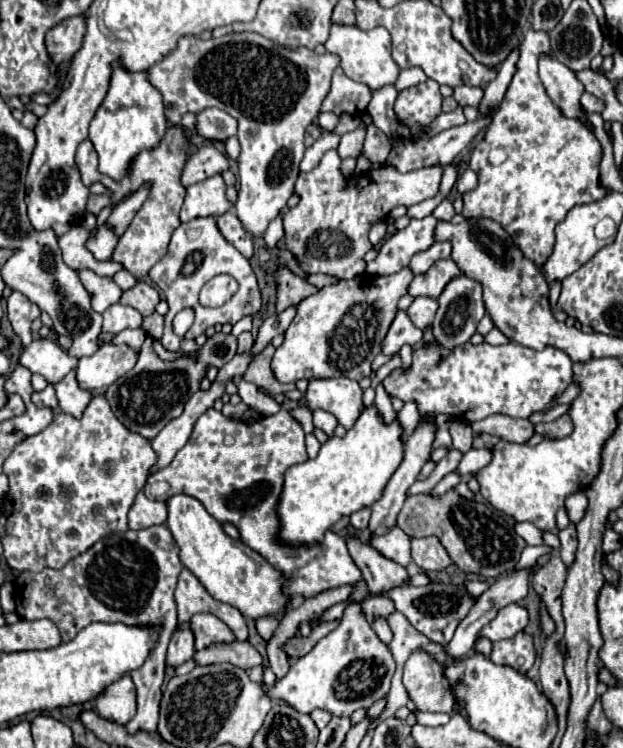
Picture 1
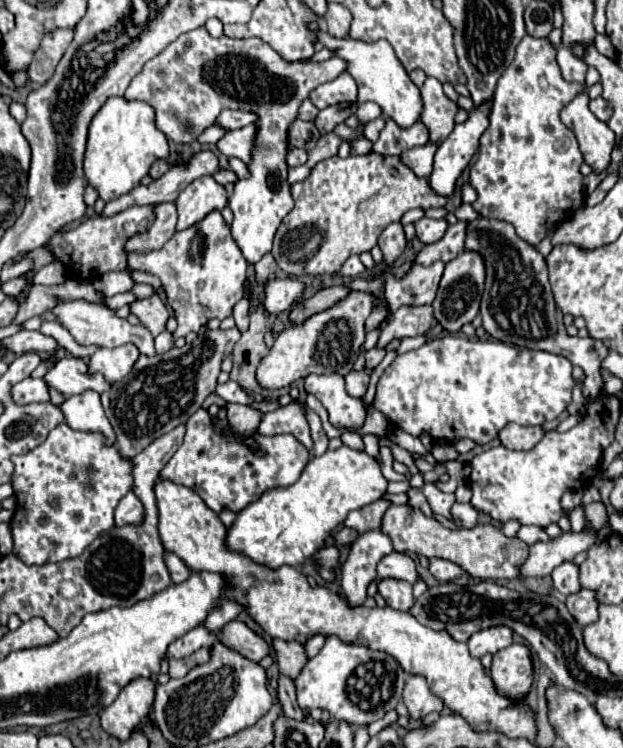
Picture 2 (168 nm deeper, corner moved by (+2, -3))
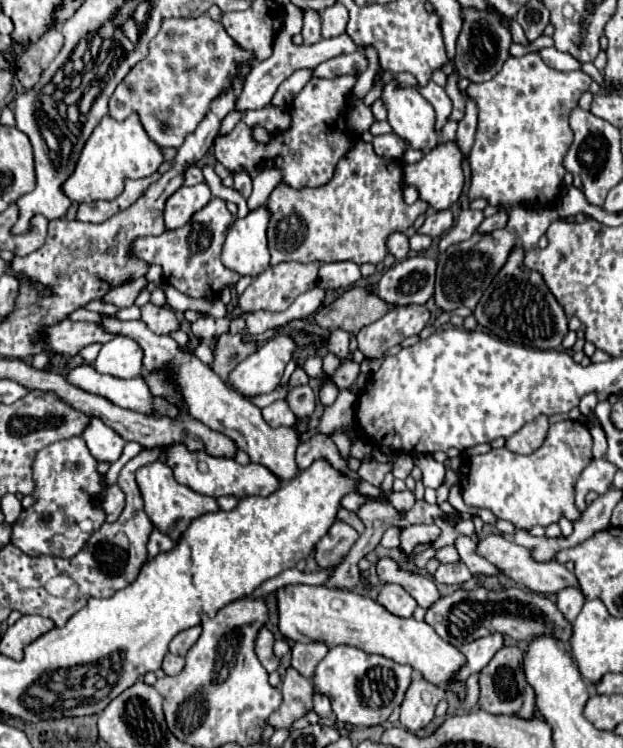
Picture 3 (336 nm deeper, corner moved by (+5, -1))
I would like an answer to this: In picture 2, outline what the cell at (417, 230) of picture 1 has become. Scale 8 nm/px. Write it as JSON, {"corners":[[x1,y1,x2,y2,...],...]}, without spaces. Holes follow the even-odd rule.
{"corners":[[422,217,420,221,416,221,416,237,426,245,428,243,436,243,446,233,446,227,448,227,446,219]]}

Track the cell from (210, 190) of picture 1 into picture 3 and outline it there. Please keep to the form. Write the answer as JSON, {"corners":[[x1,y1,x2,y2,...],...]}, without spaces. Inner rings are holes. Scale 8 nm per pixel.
{"corners":[[199,183,193,187,179,187,165,203,165,227,167,229,179,229,183,227,193,213,203,209,211,201,211,191,207,183]]}

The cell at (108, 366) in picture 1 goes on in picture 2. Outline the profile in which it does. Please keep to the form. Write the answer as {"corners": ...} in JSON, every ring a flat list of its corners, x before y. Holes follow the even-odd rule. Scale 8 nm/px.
{"corners":[[132,343,116,347,116,349,102,349,100,347,90,357,88,371,90,373,102,373,108,383,116,383,118,379,124,379,132,371,138,355,140,353]]}

